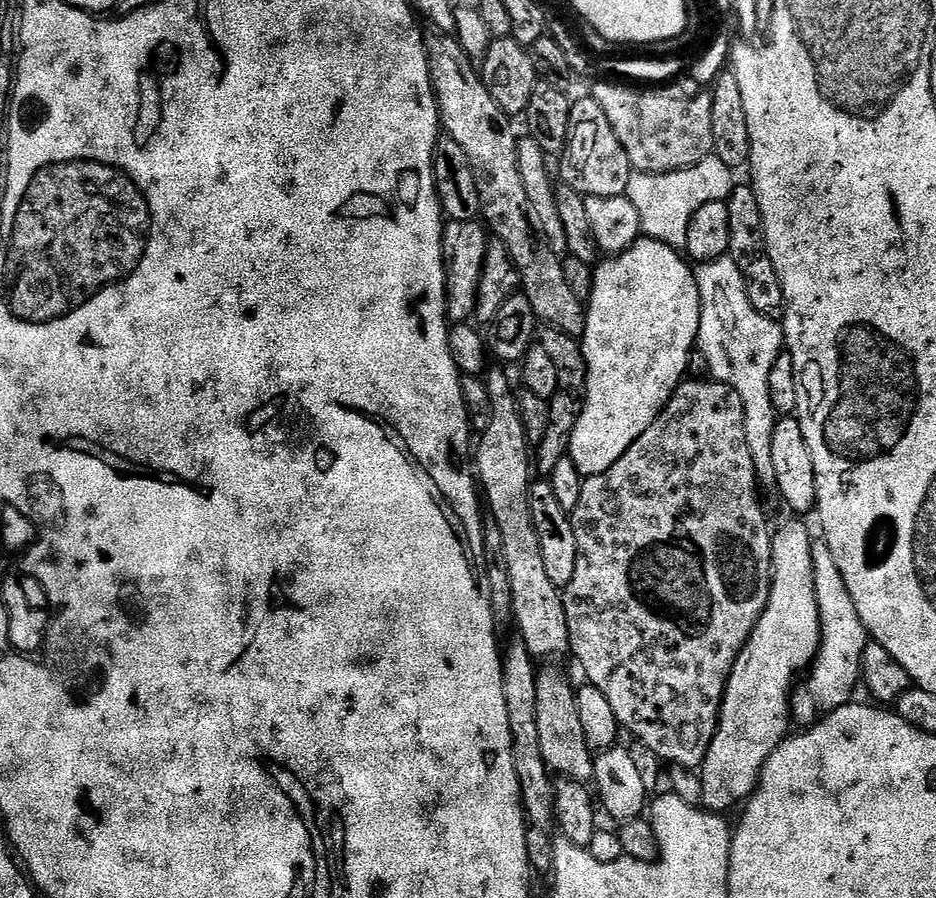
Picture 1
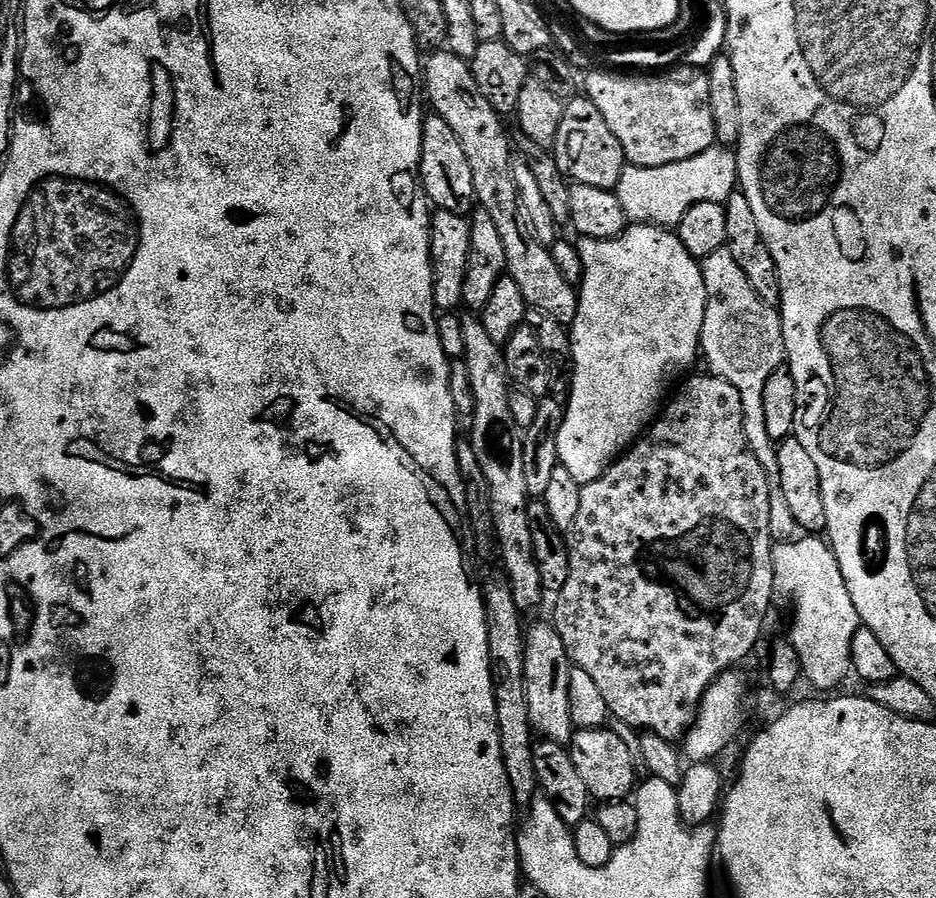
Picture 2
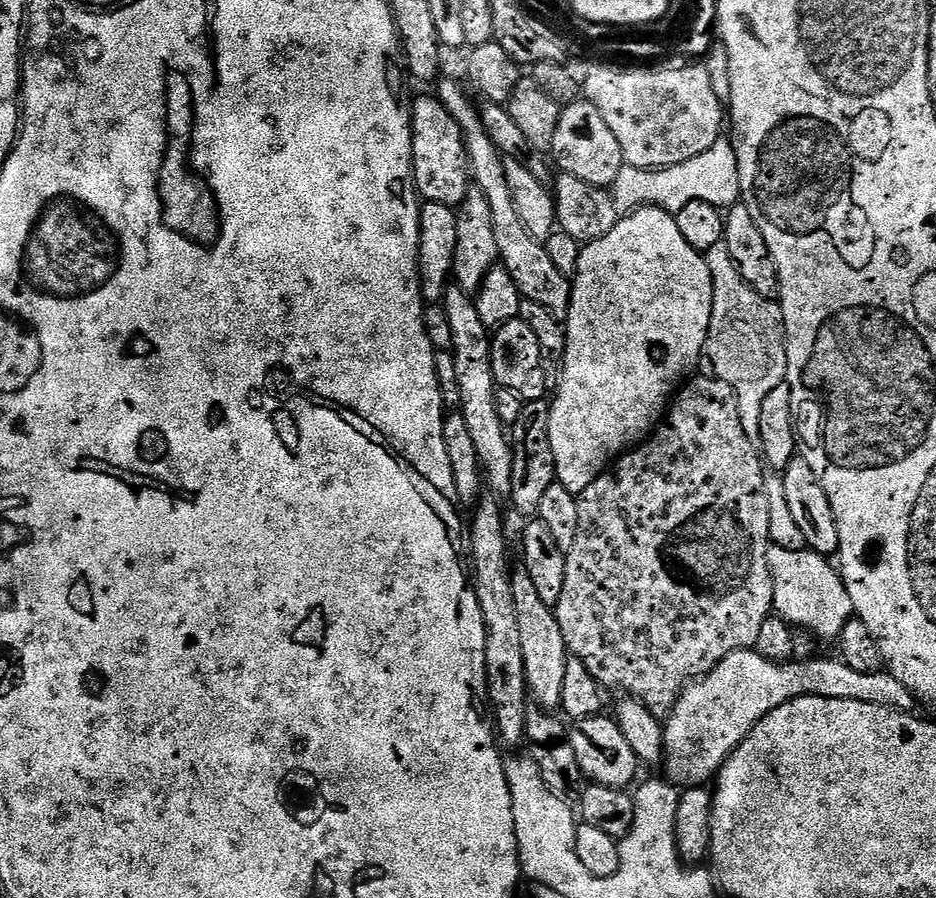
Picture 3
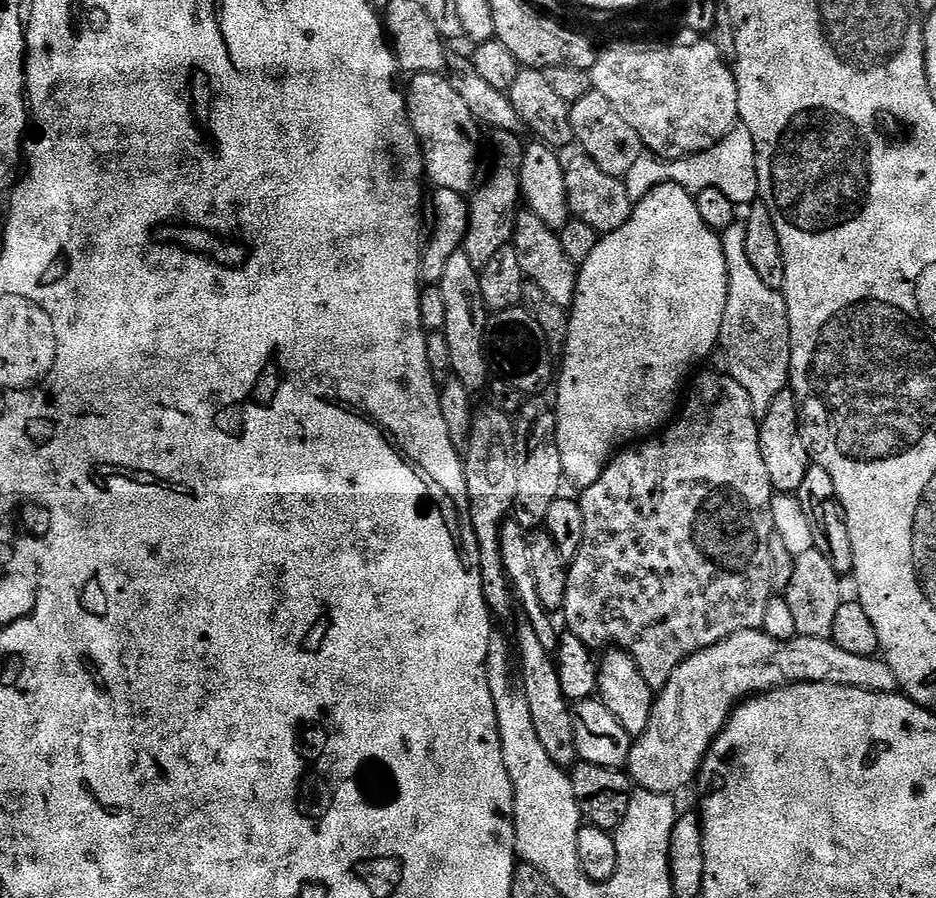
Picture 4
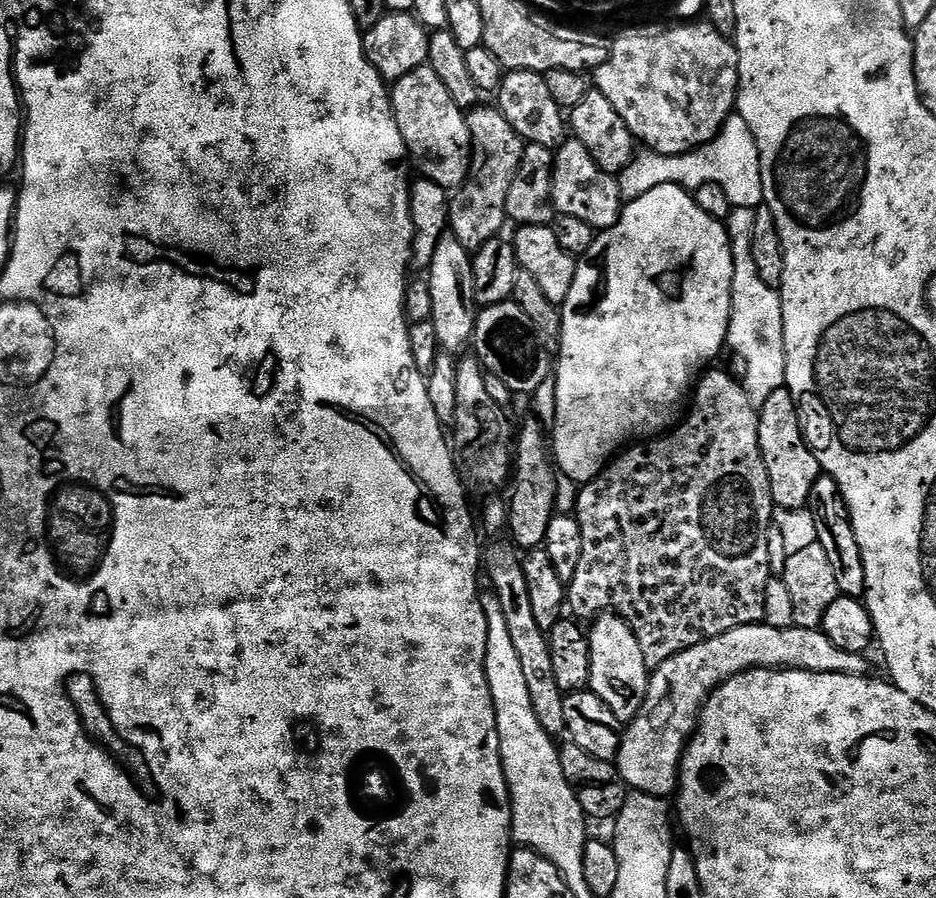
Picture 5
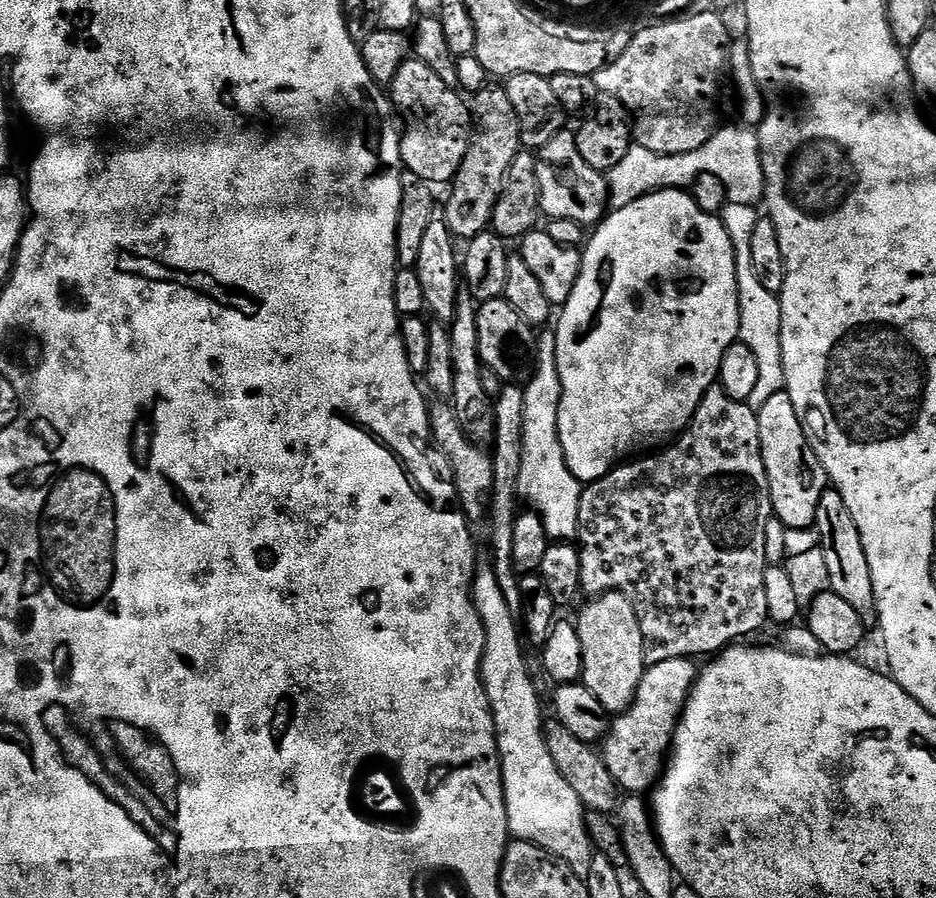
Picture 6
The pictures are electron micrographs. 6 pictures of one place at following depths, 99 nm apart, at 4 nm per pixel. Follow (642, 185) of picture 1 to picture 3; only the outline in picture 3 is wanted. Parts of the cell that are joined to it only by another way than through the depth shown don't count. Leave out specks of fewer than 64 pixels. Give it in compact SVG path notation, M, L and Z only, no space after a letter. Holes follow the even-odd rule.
M722 138L714 142L706 154L669 168L625 166L611 184L610 191L617 209L624 214L631 214L645 206L663 206L675 214L682 210L682 206L686 206L686 202L695 200L710 202L716 208L727 210L741 199L735 143Z

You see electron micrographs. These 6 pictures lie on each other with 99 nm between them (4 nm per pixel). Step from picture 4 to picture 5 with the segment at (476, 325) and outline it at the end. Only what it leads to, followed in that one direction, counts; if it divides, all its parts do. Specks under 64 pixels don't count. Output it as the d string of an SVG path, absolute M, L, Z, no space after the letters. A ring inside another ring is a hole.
M446 234L438 242L438 250L434 250L434 262L430 262L426 279L434 305L431 321L438 334L441 349L453 354L463 353L472 343L478 305L474 294L472 256L462 246L462 242L458 242L456 236Z

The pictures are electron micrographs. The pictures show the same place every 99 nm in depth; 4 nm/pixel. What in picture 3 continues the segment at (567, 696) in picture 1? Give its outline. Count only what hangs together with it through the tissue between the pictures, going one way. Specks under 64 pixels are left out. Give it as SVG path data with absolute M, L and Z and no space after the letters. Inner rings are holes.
M523 566L513 571L512 585L514 586L514 603L518 610L518 627L522 638L522 658L526 658L526 678L531 697L539 704L539 707L545 710L559 709L562 690L566 682L566 662L570 659L568 647L562 638L562 626L558 626L558 618L553 605L542 602L542 597L538 595L533 579Z

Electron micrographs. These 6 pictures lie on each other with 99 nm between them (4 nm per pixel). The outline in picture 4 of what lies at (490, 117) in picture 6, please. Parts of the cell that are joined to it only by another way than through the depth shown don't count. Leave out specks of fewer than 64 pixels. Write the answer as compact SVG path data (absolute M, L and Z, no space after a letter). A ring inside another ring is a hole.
M497 132L496 152L500 157L496 160L496 165L492 168L492 173L488 176L488 181L481 183L479 187L471 193L468 205L468 233L464 239L462 250L477 266L483 266L498 254L498 250L509 247L512 243L512 233L516 230L516 217L522 208L522 197L520 194L520 167L526 147L525 141L520 141L521 137L515 132Z

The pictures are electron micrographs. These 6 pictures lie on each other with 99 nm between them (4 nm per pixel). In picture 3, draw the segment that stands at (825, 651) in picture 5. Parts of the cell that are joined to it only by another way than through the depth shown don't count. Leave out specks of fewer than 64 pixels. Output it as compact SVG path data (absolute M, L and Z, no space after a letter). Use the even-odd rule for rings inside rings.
M739 648L730 653L718 666L714 666L705 674L685 684L684 691L676 698L676 705L664 725L664 755L662 768L668 771L667 779L676 786L704 786L708 779L715 777L728 756L754 730L756 723L766 714L770 714L778 706L793 700L795 696L826 696L842 698L843 700L858 700L867 704L886 706L887 708L911 709L914 698L898 678L894 678L887 670L878 672L863 672L854 670L846 661L833 658L827 660L824 656L816 656L813 660L793 658L787 662L771 660L752 648Z

